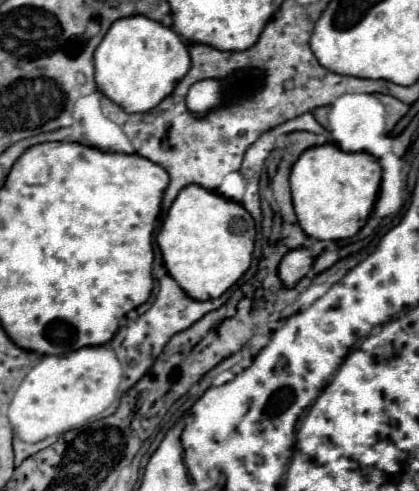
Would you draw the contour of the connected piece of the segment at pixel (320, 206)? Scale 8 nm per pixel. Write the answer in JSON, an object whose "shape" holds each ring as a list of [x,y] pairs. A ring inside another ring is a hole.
{"shape":[[[321,145],[305,151],[291,169],[291,197],[301,229],[321,241],[339,241],[353,237],[365,227],[377,201],[381,185],[381,165],[369,153],[347,153],[337,145]]]}

